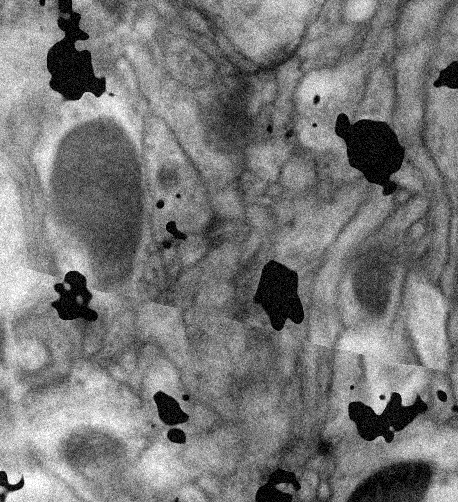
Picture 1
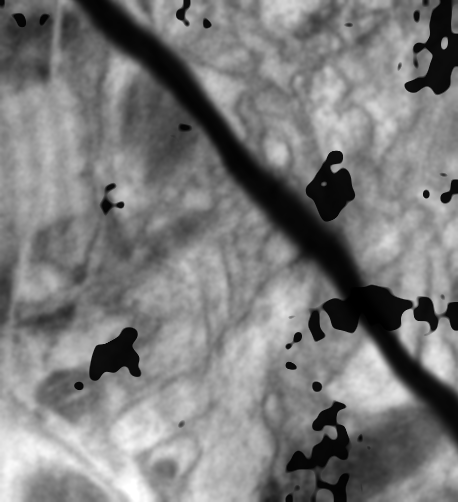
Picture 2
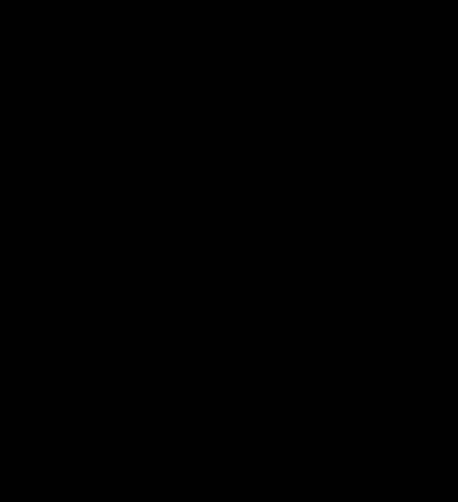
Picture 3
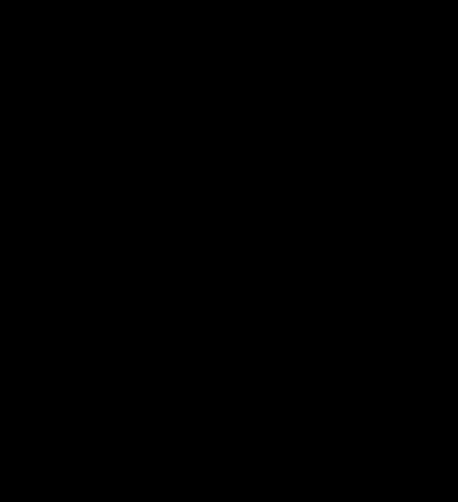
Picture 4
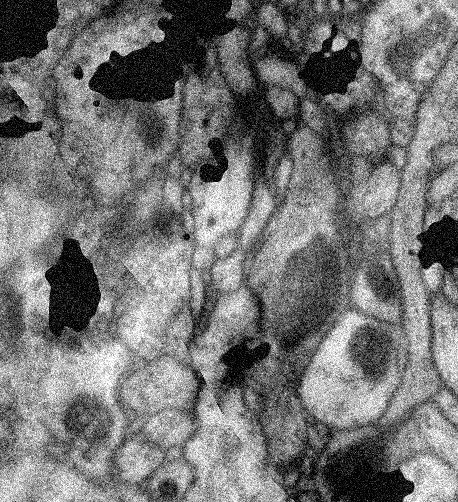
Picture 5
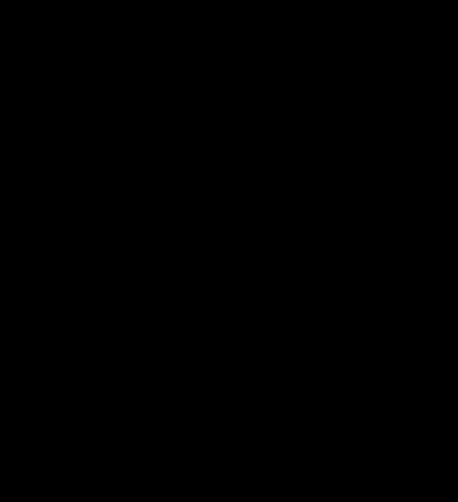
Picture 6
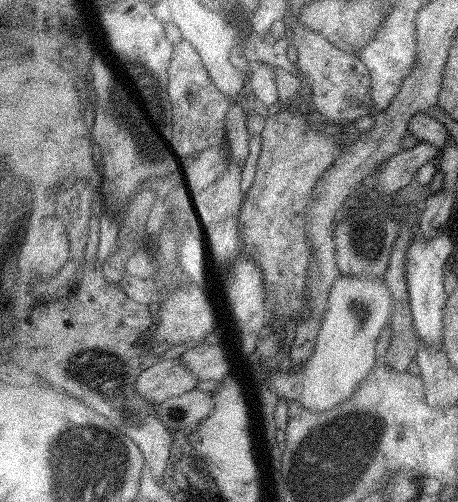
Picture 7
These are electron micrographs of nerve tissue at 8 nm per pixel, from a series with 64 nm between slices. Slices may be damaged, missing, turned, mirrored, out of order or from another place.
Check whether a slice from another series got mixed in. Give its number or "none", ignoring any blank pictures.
none

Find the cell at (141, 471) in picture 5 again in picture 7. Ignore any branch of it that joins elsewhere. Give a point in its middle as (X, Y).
(166, 381)

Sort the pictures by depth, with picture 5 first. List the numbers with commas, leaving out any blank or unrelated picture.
5, 2, 7, 1

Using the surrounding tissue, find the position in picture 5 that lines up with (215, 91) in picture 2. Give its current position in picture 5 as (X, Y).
(230, 42)

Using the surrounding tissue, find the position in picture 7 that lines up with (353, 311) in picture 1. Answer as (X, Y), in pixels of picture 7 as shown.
(348, 255)

